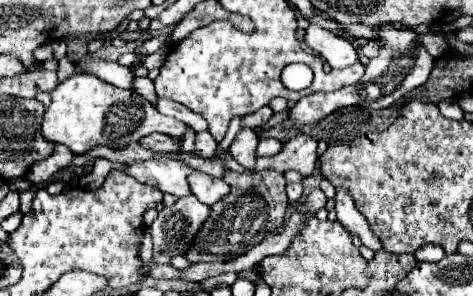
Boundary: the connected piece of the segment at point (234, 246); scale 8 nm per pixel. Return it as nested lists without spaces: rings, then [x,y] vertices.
[[[262,170],[252,174],[226,172],[224,180],[230,184],[232,190],[226,198],[212,206],[208,222],[202,226],[186,254],[190,262],[226,262],[236,256],[242,256],[284,224],[288,198],[284,190],[286,180],[280,172],[274,170]]]

